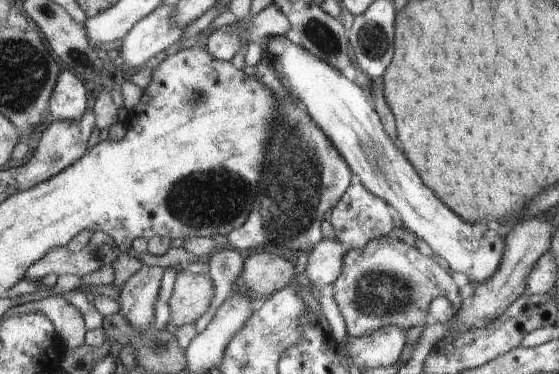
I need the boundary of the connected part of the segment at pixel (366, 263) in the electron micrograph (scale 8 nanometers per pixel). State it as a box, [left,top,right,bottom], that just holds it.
[333,235,464,337]

